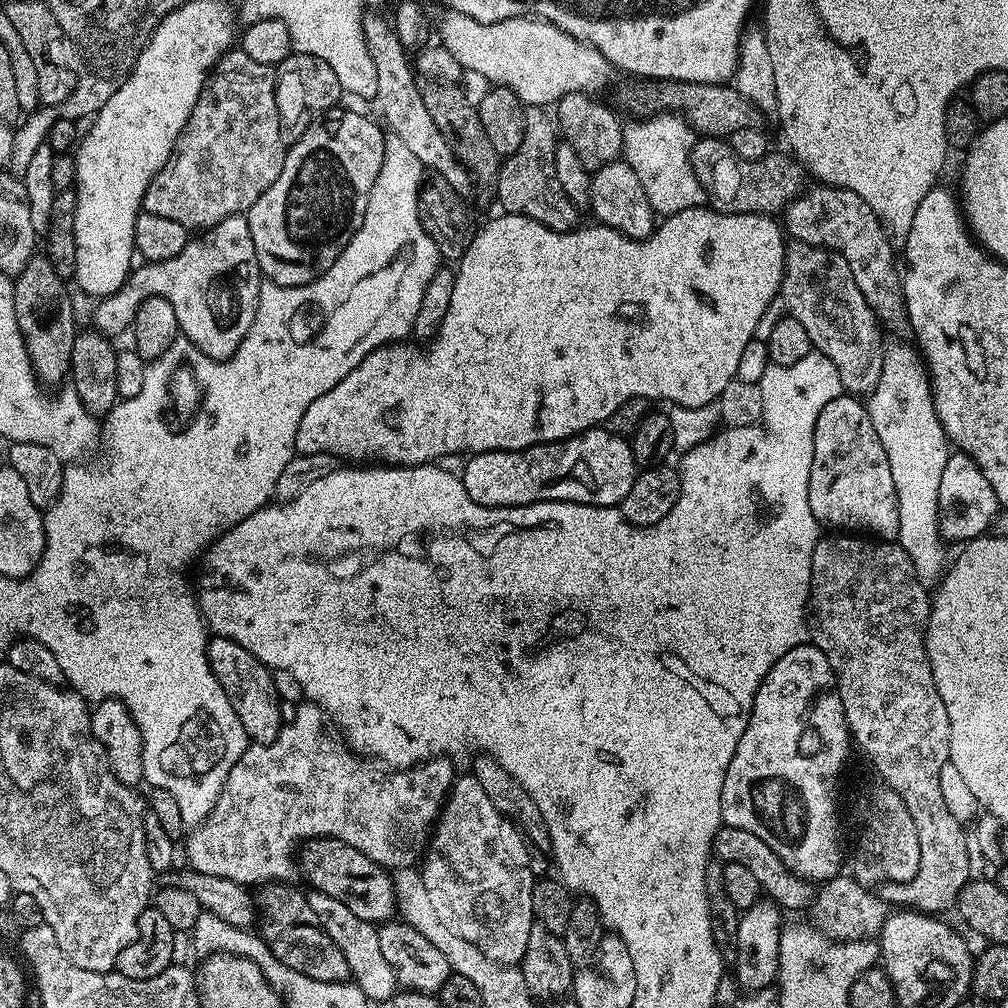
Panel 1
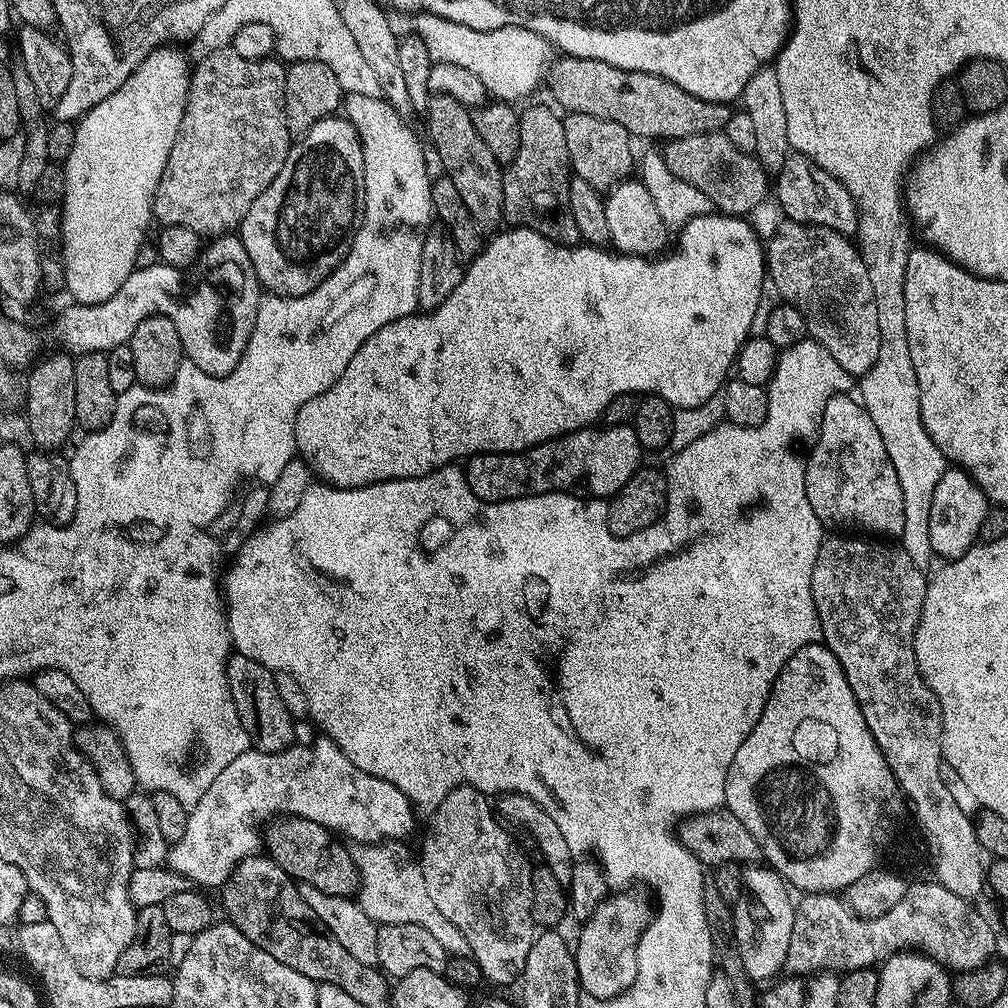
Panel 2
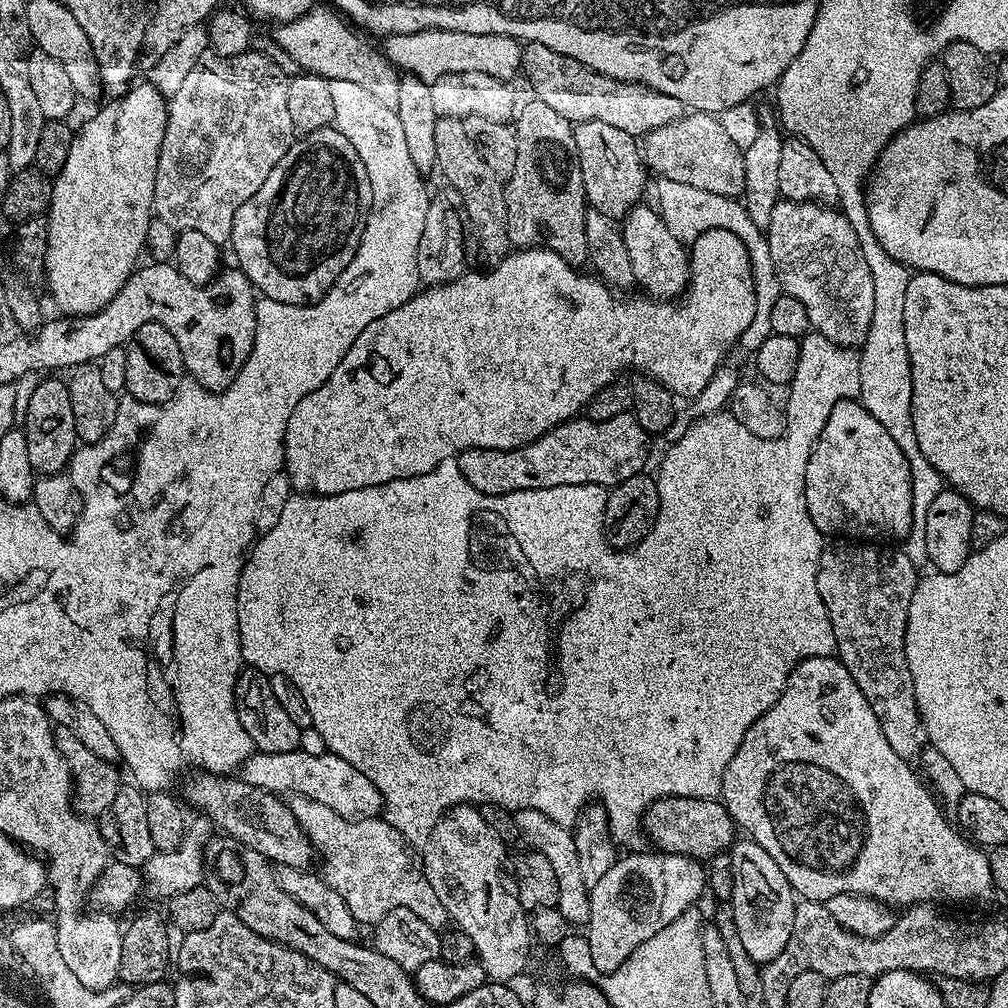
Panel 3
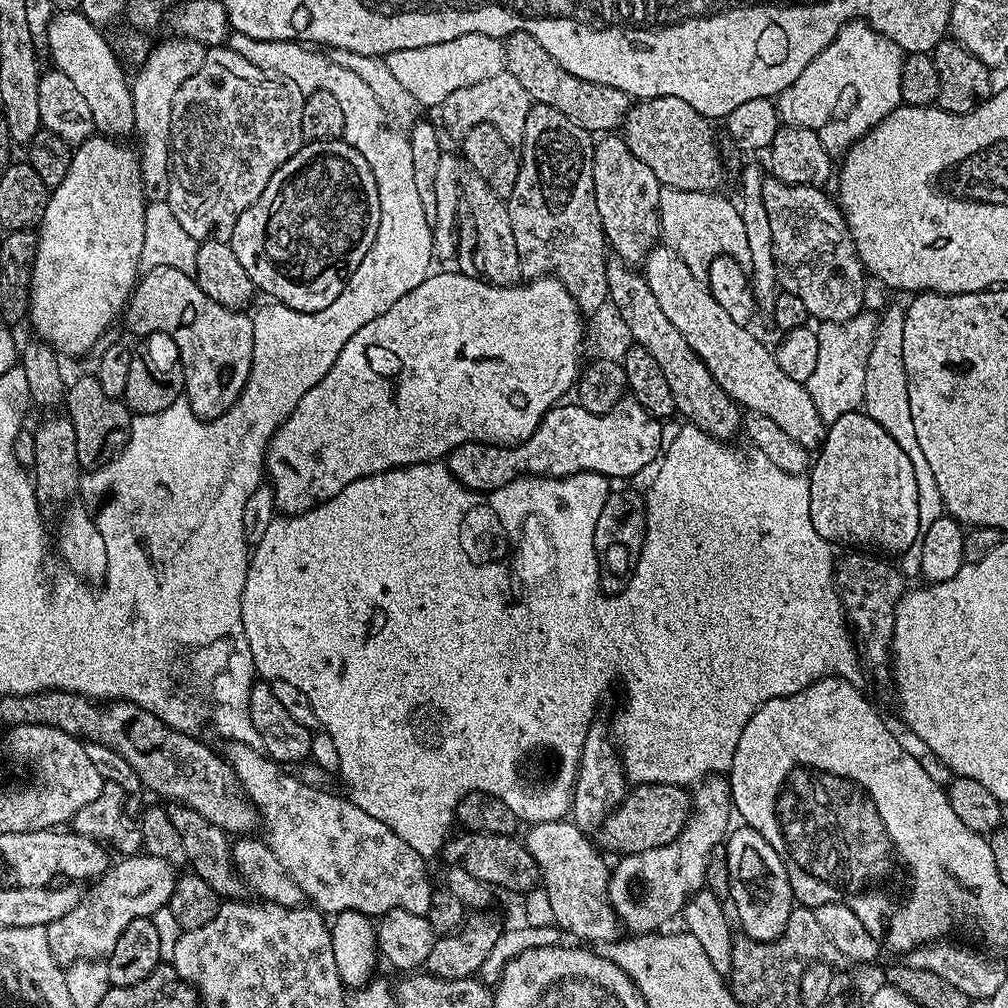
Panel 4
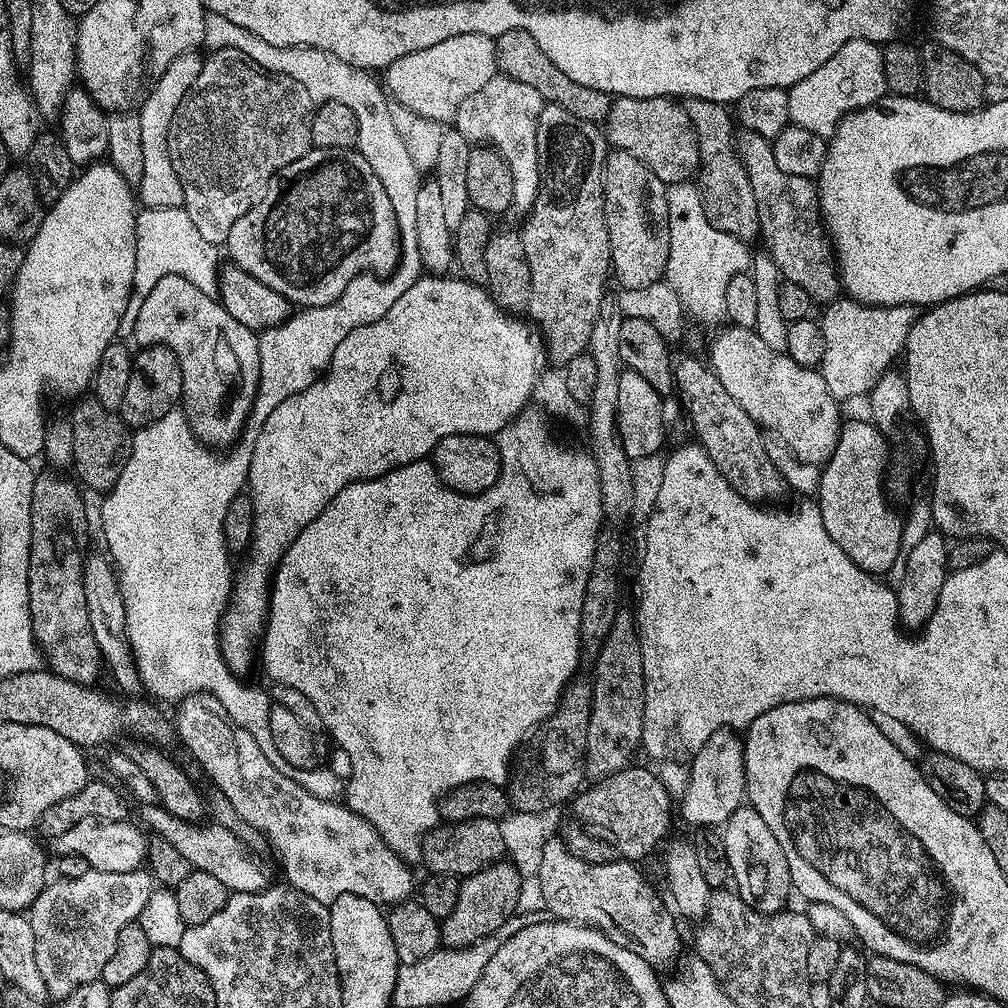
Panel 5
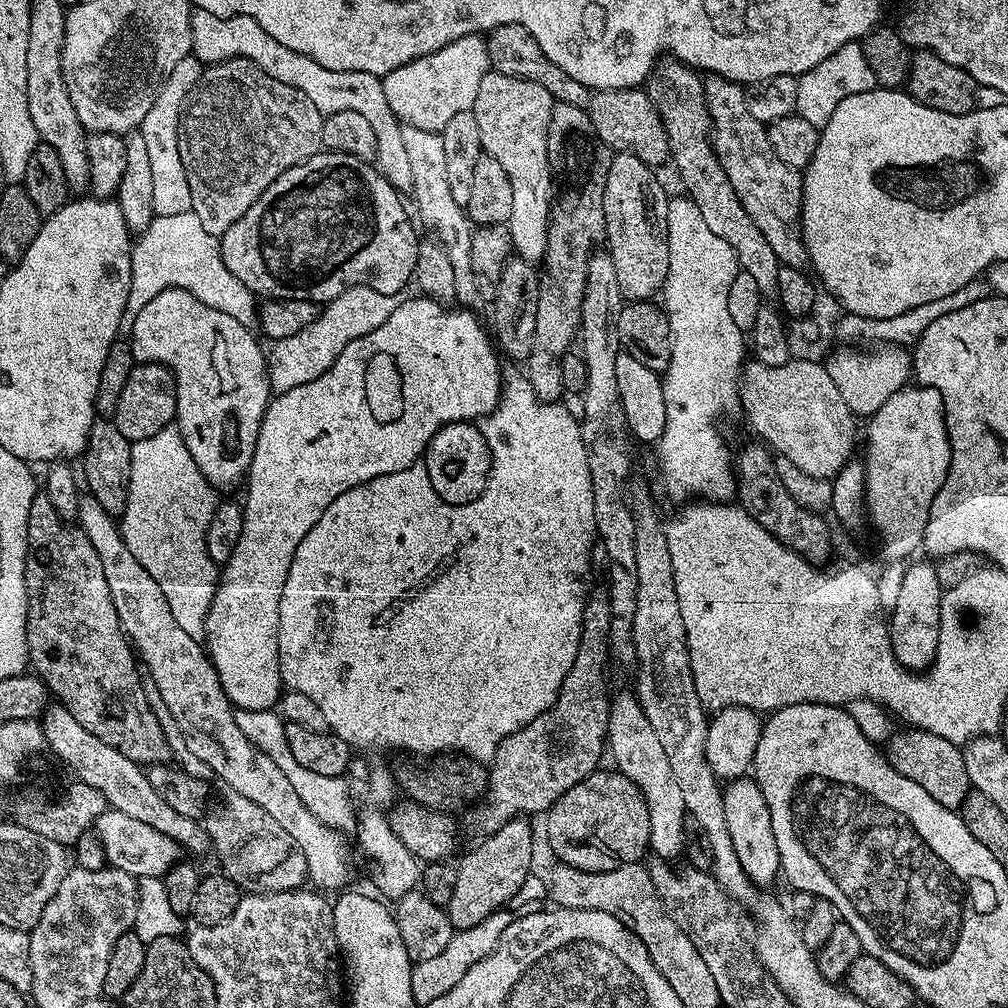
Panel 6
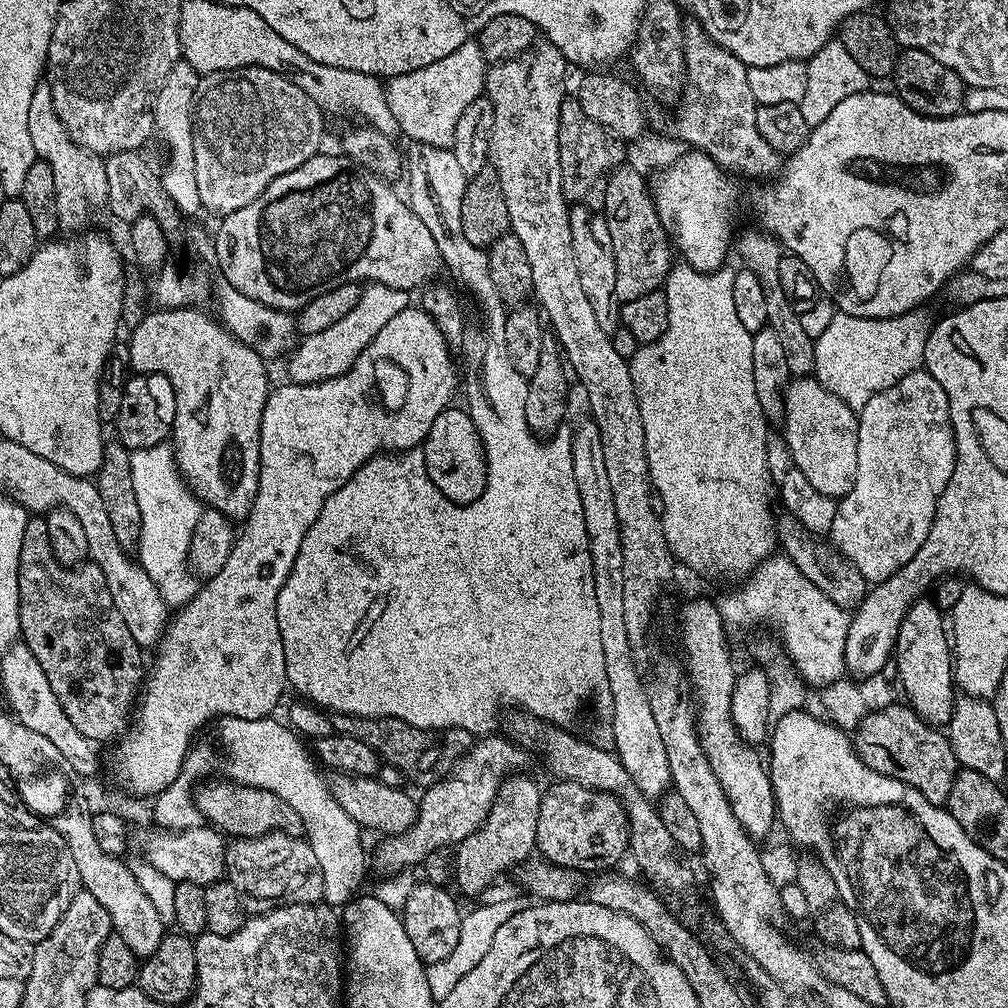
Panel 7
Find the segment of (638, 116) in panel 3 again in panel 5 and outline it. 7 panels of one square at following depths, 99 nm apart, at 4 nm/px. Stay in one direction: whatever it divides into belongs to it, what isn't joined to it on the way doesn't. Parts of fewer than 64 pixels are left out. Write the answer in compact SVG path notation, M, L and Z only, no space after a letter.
M506 30L506 34L495 37L496 42L496 66L503 75L509 76L514 82L526 82L537 92L545 102L562 106L562 110L570 110L574 118L582 122L590 122L599 125L608 116L613 97L602 90L590 90L590 86L582 86L574 82L574 78L566 78L550 58L530 38L526 30Z

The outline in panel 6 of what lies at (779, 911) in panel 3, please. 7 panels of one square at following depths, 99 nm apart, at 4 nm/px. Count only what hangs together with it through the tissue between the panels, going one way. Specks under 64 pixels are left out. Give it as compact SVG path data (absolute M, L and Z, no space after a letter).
M741 778L727 781L723 789L724 809L726 810L726 826L730 829L730 840L734 842L734 852L738 854L738 862L742 862L742 870L751 878L757 888L764 890L781 875L778 842L774 842L774 826L770 822L770 806L766 806L766 798L762 798L762 790L755 779Z

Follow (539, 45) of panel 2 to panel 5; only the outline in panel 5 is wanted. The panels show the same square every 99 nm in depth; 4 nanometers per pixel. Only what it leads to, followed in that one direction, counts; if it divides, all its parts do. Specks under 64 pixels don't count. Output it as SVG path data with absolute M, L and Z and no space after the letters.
M471 32L446 38L446 42L426 46L426 50L414 50L414 54L406 54L383 69L382 76L395 103L422 114L422 118L447 122L455 117L462 101L470 98L474 90L482 90L497 72L495 39Z

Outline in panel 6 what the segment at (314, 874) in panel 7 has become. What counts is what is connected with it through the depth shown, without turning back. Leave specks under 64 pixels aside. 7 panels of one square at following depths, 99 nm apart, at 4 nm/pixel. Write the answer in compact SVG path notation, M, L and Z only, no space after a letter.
M219 783L216 796L217 792L220 802L205 811L202 823L209 835L212 852L222 866L221 873L248 894L303 887L308 867L298 842L262 806L243 797L232 786Z

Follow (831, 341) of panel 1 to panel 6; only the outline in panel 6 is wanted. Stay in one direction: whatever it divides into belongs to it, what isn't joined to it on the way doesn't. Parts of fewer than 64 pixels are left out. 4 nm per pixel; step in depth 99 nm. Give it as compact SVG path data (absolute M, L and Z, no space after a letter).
M709 75L706 91L708 113L712 119L712 145L718 154L718 162L722 162L722 170L726 170L726 178L730 178L730 186L734 186L734 194L738 194L742 206L746 206L746 214L754 218L754 226L762 230L762 238L770 242L770 250L774 250L781 265L804 268L808 264L808 251L800 232L804 197L801 173L786 166L786 162L774 154L767 127L760 124L754 114L750 114L746 107L746 91L741 85L721 76Z

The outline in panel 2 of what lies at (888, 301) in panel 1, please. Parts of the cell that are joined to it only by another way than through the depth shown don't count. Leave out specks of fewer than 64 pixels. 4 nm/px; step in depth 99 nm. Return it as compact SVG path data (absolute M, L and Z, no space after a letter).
M790 154L782 166L782 170L774 176L774 200L780 203L780 208L787 219L799 224L813 224L841 232L843 236L855 237L858 232L858 209L856 200L822 166L818 166L810 158L799 154Z

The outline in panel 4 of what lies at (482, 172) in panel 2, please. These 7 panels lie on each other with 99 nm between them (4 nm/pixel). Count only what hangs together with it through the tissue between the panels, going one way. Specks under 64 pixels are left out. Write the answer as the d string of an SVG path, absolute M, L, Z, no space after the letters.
M471 170L461 171L460 195L463 207L472 219L476 243L474 262L477 264L479 275L489 284L497 284L503 288L510 288L514 284L521 283L518 246L514 242L514 229L510 227L507 199L494 194L494 190L490 190L490 186Z

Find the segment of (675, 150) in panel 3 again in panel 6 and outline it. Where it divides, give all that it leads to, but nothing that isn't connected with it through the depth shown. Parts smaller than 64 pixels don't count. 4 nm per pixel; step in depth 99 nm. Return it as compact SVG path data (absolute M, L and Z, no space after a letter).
M606 88L593 95L586 111L598 138L602 138L613 153L634 154L634 158L642 158L642 162L653 166L669 159L668 135L647 91L640 88Z

